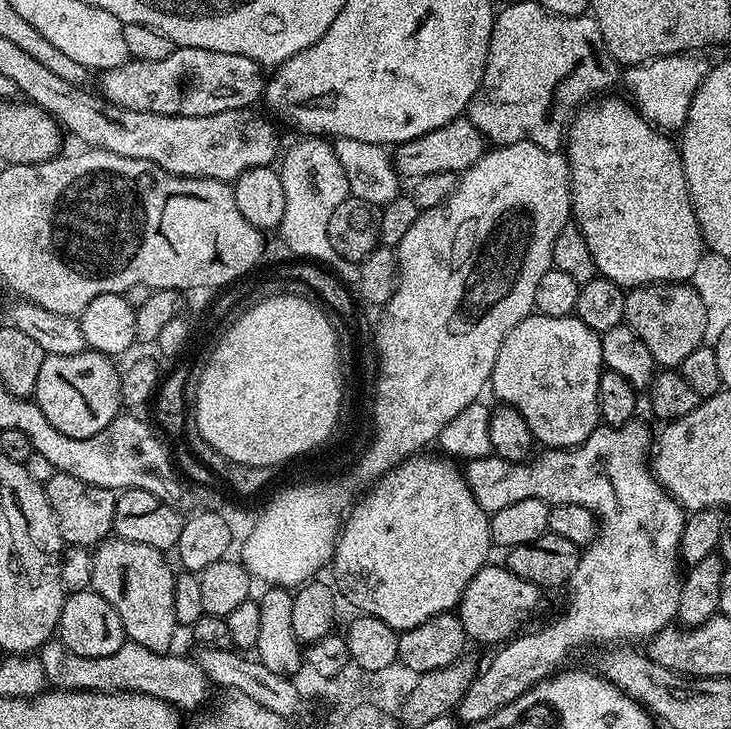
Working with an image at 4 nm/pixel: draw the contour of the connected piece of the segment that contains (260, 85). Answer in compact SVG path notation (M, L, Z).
M176 46L172 53L158 62L128 59L117 68L103 73L99 91L105 100L130 110L142 110L167 116L213 116L235 108L251 109L260 104L266 83L265 69L242 54L222 54L207 46Z

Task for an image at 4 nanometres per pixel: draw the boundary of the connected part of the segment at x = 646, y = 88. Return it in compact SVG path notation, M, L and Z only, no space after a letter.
M696 54L679 56L660 56L646 64L633 67L628 76L628 88L632 91L631 103L637 112L657 130L672 134L672 131L683 129L690 102L710 69L709 62L699 60Z

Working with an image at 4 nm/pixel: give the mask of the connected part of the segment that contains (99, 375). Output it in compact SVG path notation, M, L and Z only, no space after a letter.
M85 350L78 354L45 355L42 370L38 370L38 382L34 399L42 414L50 418L50 426L70 438L90 438L98 434L98 430L106 430L113 418L121 415L120 402L120 372L113 361L101 352Z

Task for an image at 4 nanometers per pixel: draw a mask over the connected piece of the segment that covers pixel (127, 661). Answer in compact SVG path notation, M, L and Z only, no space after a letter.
M53 638L43 644L36 659L45 672L47 683L59 691L136 692L165 700L182 712L194 710L203 704L210 680L195 659L174 653L149 650L126 640L118 650L104 658L86 658L74 654L58 638Z

